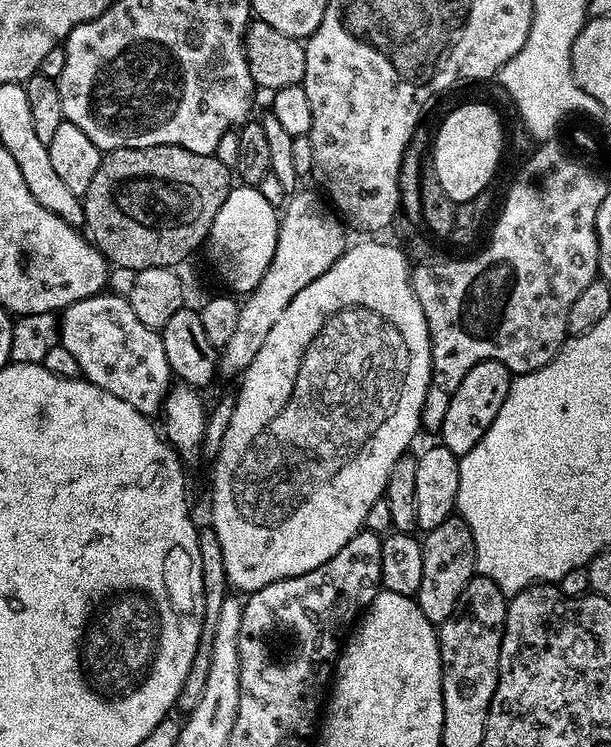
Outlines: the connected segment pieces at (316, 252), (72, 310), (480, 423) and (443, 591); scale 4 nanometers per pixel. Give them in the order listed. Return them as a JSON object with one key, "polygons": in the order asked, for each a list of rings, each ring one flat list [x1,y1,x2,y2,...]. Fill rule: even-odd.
{"polygons":[[[297,191,289,199,293,200,289,202,288,209,285,212,283,209,274,258,262,282,258,282,256,289,243,297,238,327,219,353,218,372,221,377,236,378,246,371,250,362,254,362,254,354,262,350,262,342,266,342,266,334,270,334,274,322,278,322,282,310,290,306,290,298,294,298,294,294,298,294,302,286,310,286,310,282,314,282,318,274,326,274,326,270,330,270,330,266,334,266,334,262,338,262,338,258,344,253,345,225,341,217,315,191,312,192]],[[108,295,91,296,63,309,59,343,74,354,83,379,114,394,114,398,122,398,122,402,130,402,144,416,159,417,168,390,174,384,159,331,143,325,123,295]],[[483,360,475,364,466,378,462,378,458,390,454,390,454,398,450,398,450,406,439,430,439,435,444,436,442,444,457,457,467,454,480,441,482,434,490,430,490,422,498,418,498,410,502,410,502,402,506,402,513,379,513,372,497,360]],[[453,514,446,518,440,526,435,526,434,530,430,530,423,537,422,545,422,582,414,599,429,622,439,626,446,622,446,618,450,618,450,614,454,614,454,606,458,605,458,598,462,594,462,590,466,590,472,577,477,575,474,534,470,534,470,526,466,526,466,522,459,514]]]}

